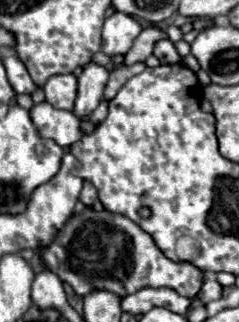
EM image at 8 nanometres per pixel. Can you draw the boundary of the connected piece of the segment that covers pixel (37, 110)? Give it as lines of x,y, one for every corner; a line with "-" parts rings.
43,102
33,106
31,118
43,138
55,140
61,148
69,148
77,140
83,138
81,132
81,120
67,110
53,108
51,104

